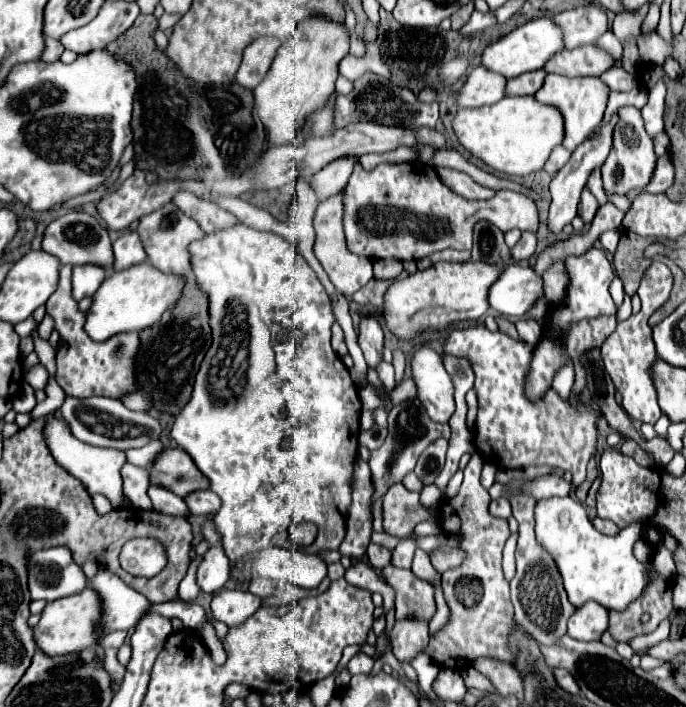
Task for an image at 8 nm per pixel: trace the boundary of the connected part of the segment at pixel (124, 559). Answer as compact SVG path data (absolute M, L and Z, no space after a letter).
M130 540L130 544L124 544L122 548L120 564L134 576L150 578L162 570L162 564L166 564L166 552L162 552L162 546L156 540Z

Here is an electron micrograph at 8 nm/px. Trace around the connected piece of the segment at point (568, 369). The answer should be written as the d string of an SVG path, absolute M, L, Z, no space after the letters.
M568 358L566 366L564 366L564 368L556 374L552 388L558 392L558 396L560 396L562 400L570 400L570 390L572 390L572 384L574 384L574 370L572 370L570 358Z

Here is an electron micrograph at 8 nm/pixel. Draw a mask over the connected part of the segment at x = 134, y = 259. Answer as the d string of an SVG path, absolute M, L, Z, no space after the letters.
M126 232L114 242L114 258L116 258L114 270L130 268L146 260L146 252L142 248L138 232Z

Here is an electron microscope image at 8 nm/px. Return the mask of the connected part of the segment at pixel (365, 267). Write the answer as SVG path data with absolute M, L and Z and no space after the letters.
M342 194L332 196L330 200L324 200L322 204L318 204L314 212L314 232L316 232L314 254L324 266L326 274L330 276L330 282L344 296L352 296L358 288L362 288L372 278L372 260L366 256L354 256L352 252L348 252L344 244L346 240L342 232Z

